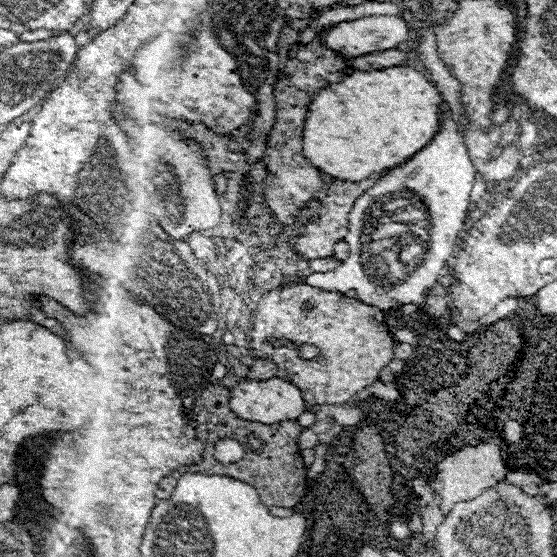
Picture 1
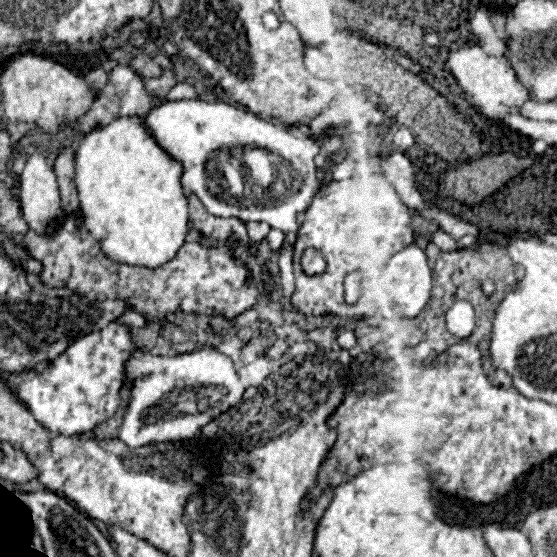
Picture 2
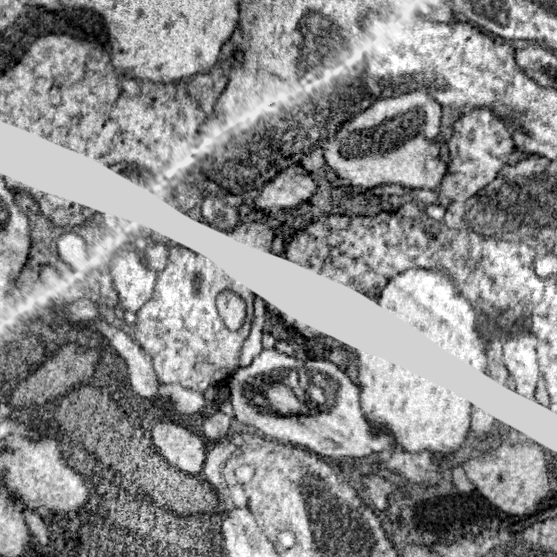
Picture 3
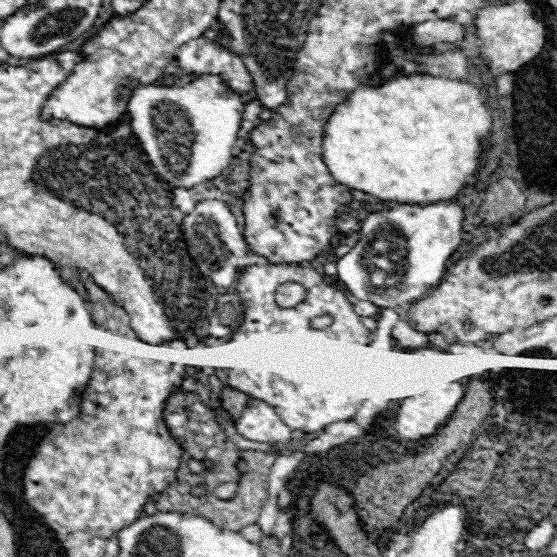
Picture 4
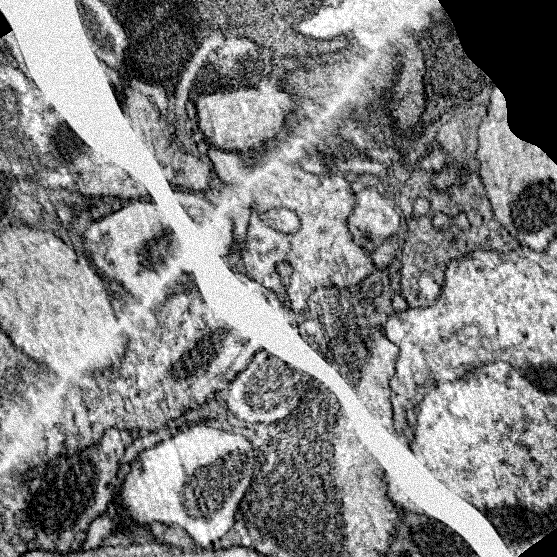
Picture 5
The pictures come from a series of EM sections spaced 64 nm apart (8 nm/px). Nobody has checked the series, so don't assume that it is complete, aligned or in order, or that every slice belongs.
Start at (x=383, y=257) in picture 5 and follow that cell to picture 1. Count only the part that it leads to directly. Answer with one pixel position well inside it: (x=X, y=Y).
(x=264, y=368)

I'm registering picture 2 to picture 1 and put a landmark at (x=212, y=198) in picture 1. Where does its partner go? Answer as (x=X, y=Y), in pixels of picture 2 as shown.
(x=209, y=356)

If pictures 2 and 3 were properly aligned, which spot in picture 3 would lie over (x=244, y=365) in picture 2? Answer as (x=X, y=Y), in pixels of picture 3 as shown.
(x=314, y=176)

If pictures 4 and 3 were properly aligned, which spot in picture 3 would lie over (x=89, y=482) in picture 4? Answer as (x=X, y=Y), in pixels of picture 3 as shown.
(x=56, y=99)

